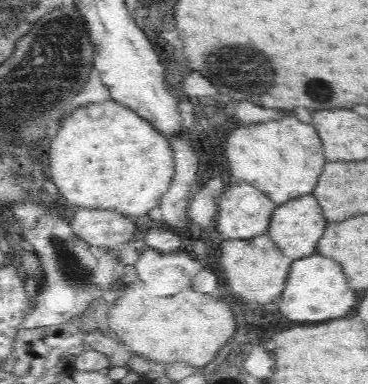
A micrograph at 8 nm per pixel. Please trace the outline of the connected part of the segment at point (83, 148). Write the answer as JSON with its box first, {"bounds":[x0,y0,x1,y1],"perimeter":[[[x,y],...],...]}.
{"bounds":[43,97,175,219],"perimeter":[[[110,97],[102,102],[85,105],[77,109],[77,113],[69,115],[43,156],[50,164],[50,177],[61,199],[71,205],[71,209],[115,210],[134,219],[147,215],[150,209],[159,205],[175,175],[173,150],[167,136],[159,133],[153,124],[133,110]]]}

